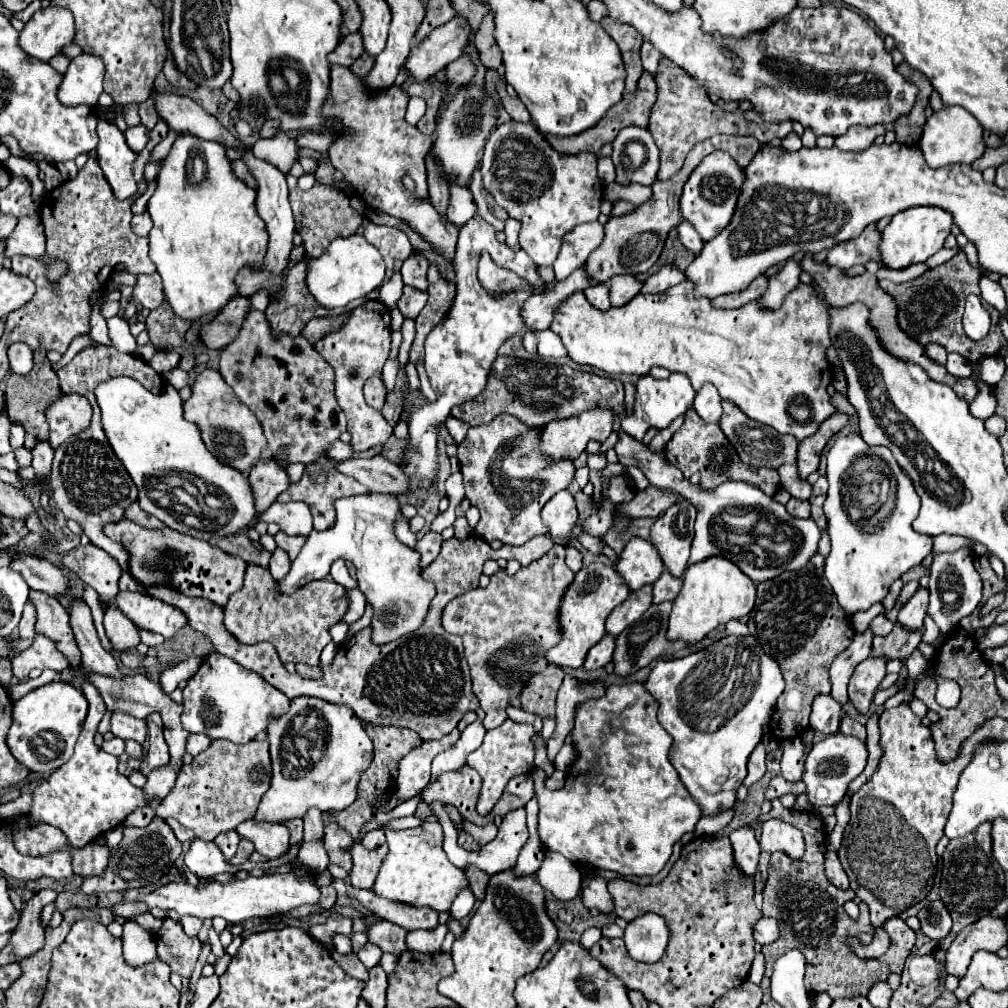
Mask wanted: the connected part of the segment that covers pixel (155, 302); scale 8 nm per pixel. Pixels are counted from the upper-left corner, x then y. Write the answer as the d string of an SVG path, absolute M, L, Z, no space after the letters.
M158 273L138 275L134 291L132 291L132 303L136 307L156 309L156 307L162 305L162 301L164 301L164 293L162 293L160 275Z

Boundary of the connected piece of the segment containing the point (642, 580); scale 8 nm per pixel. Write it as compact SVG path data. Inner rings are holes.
M632 537L626 543L624 551L620 553L616 571L624 577L628 587L634 591L646 583L654 583L664 571L664 563L660 561L660 553L656 553L652 541L642 537Z

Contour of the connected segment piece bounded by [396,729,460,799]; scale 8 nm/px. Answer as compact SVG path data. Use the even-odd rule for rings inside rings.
M454 729L450 735L446 735L438 741L426 741L424 745L420 745L412 753L408 753L400 761L400 773L396 779L396 797L406 799L406 797L414 797L416 793L420 793L422 787L428 785L432 759L440 751L454 747L458 739L460 739L460 731Z

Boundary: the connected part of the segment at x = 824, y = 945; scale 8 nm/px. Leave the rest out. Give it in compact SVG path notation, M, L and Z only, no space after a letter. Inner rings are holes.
M780 799L772 801L772 811L760 816L760 821L764 822L771 818L777 818L784 822L789 822L804 833L806 839L806 853L800 861L790 861L786 853L774 853L770 859L770 869L768 869L768 881L764 887L764 905L762 913L768 917L776 917L780 925L780 939L776 939L772 945L762 947L762 953L766 957L764 976L771 977L773 965L776 959L790 951L790 949L800 949L806 957L806 989L812 993L826 991L832 995L832 999L840 997L852 997L856 995L866 995L870 985L874 981L886 981L890 973L902 973L904 961L910 955L916 942L916 933L902 919L892 923L888 934L891 940L890 947L884 957L880 959L862 959L848 949L848 937L858 937L864 941L870 941L870 917L868 917L868 905L858 905L860 907L860 917L854 921L848 917L844 911L844 903L848 899L854 899L852 889L840 889L832 885L824 873L824 835L826 831L822 829L822 819L814 813L808 811L790 811L782 807Z

